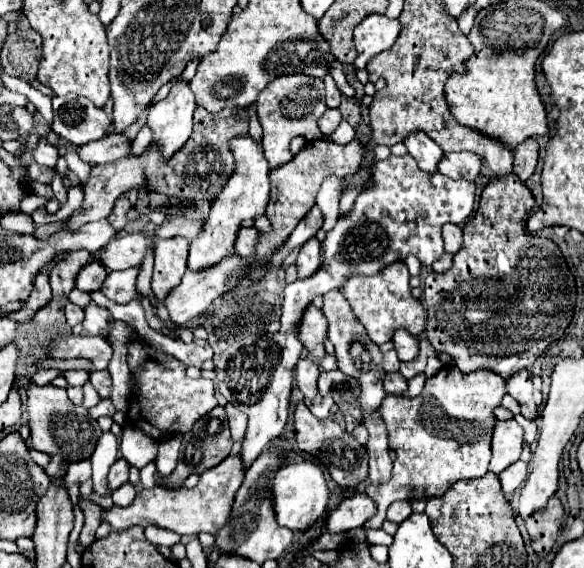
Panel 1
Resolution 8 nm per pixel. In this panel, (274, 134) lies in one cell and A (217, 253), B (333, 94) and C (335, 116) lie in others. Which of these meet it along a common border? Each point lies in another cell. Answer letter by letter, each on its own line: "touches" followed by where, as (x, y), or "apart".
A: touches (264, 154)
B: touches (325, 93)
C: touches (318, 125)

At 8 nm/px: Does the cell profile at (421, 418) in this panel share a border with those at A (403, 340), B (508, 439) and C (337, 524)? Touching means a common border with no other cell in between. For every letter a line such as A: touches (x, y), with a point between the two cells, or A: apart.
A: apart
B: touches (490, 446)
C: touches (374, 504)

